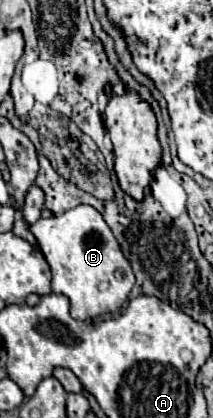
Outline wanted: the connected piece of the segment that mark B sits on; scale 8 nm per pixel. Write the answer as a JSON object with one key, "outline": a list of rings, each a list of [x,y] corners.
{"outline":[[[77,205],[63,215],[53,215],[49,219],[41,217],[31,225],[31,231],[51,267],[51,291],[71,301],[71,317],[87,321],[103,313],[115,313],[125,305],[135,285],[135,275],[111,227],[95,207]]]}

